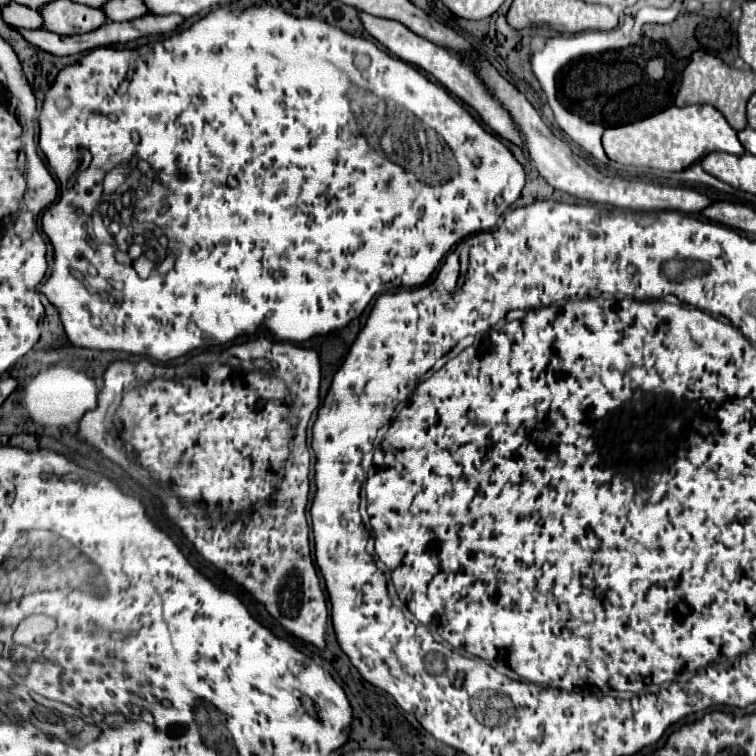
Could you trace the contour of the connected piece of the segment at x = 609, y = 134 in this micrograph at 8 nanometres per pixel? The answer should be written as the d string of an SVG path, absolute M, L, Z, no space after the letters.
M670 105L668 109L646 119L618 127L606 127L602 135L602 147L606 155L616 163L650 167L660 171L682 171L694 163L700 163L712 151L726 151L732 155L744 153L736 131L728 125L724 115L710 105Z

